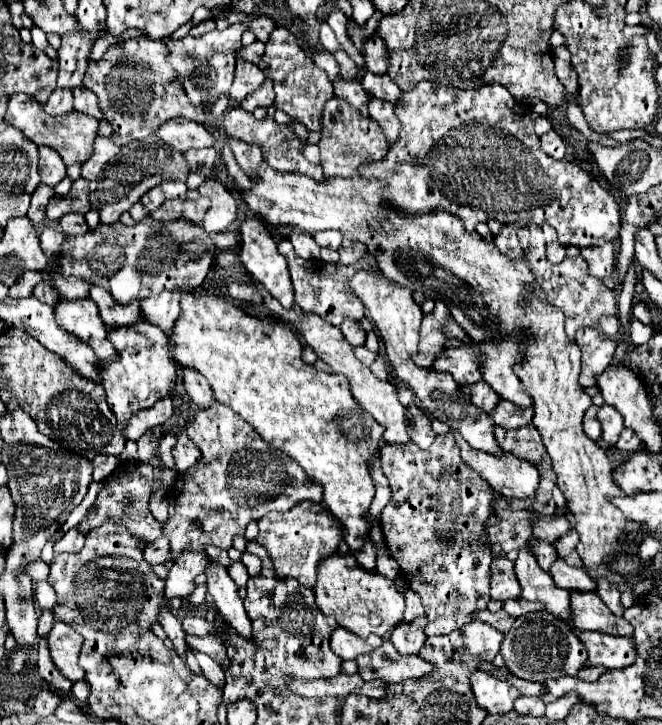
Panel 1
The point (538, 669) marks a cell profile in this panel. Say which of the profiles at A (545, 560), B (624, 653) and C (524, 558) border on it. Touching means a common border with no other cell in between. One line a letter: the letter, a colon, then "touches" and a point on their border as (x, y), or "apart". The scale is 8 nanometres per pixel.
A: apart
B: touches (585, 648)
C: touches (559, 619)

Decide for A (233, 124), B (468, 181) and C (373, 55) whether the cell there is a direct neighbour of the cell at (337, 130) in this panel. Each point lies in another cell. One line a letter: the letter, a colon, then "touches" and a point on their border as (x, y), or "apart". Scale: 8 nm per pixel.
A: touches (320, 162)
B: touches (379, 160)
C: apart

